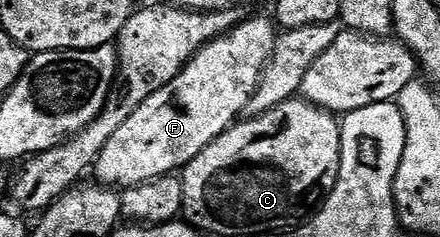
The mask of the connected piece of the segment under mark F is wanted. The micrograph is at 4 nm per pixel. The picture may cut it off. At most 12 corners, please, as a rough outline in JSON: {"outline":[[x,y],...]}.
{"outline":[[242,20],[103,146],[114,190],[187,167],[238,123],[279,35]]}

